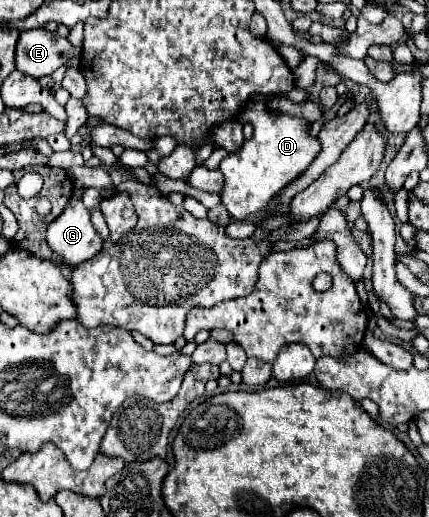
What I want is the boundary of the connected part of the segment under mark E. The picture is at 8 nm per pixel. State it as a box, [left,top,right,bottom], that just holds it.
[16,29,80,77]

